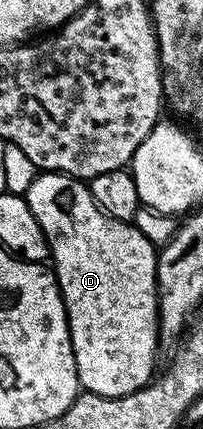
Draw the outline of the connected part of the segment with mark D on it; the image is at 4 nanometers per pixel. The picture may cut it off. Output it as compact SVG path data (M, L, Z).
M36 173L25 197L29 212L33 212L37 224L41 224L41 232L45 232L51 249L50 261L55 261L53 269L67 309L80 387L97 396L114 398L137 392L152 381L156 373L155 349L161 346L156 243L150 242L138 226L111 218L95 203L87 182L67 174Z

